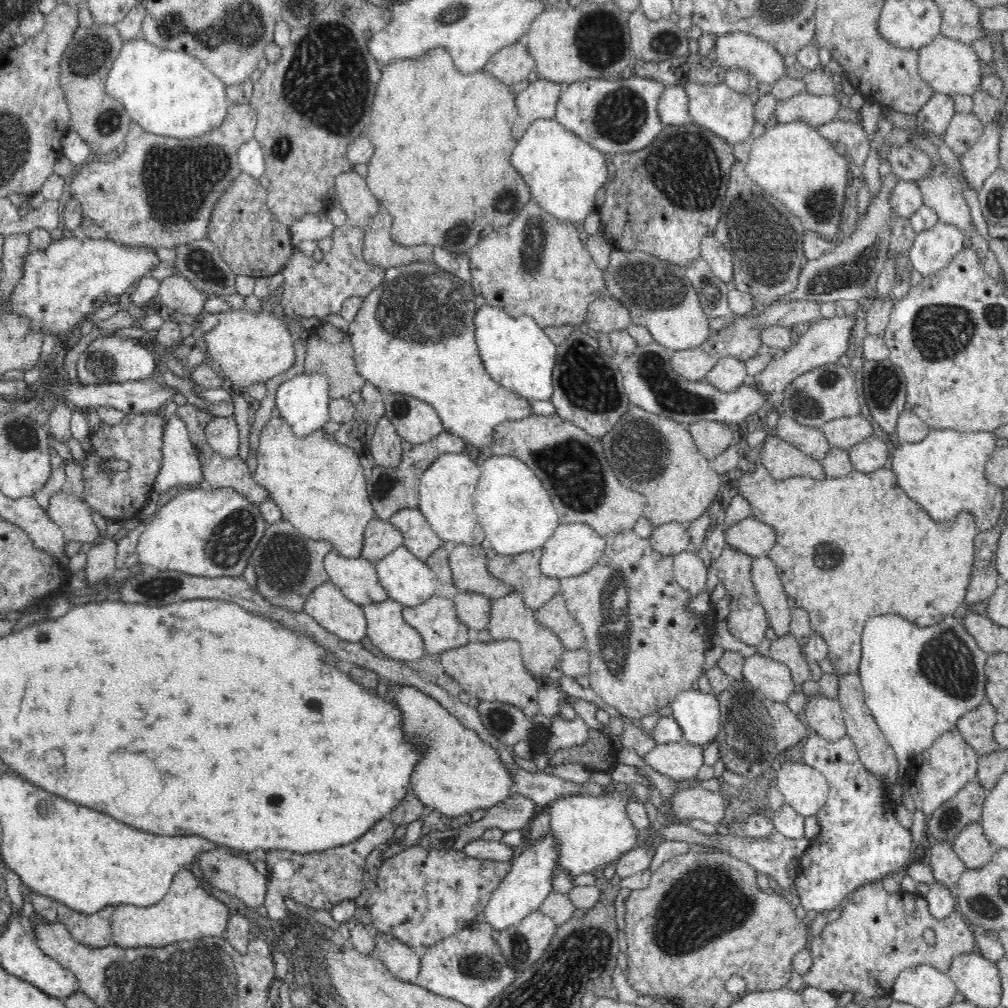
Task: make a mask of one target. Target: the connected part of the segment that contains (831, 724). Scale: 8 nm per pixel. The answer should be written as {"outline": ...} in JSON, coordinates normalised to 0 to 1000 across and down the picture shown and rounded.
{"outline":[[[819,689],[804,690],[798,700],[805,727],[812,727],[821,736],[829,736],[840,728],[836,706],[830,693]]]}

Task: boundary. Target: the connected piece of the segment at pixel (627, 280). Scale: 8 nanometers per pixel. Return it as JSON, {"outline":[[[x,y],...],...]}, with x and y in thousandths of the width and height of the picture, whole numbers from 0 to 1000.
{"outline":[[[609,245],[604,253],[604,265],[598,270],[601,279],[601,292],[621,303],[625,309],[625,317],[629,323],[641,324],[647,332],[647,338],[666,348],[678,348],[691,344],[705,333],[702,313],[696,307],[692,290],[682,278],[680,265],[656,258],[635,248],[613,248]]]}

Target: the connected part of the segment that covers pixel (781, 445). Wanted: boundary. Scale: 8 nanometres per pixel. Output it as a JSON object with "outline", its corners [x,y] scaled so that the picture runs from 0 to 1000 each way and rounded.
{"outline":[[[764,433],[758,437],[753,453],[762,469],[772,477],[790,472],[808,476],[820,474],[814,457],[806,455],[792,443],[772,433]]]}

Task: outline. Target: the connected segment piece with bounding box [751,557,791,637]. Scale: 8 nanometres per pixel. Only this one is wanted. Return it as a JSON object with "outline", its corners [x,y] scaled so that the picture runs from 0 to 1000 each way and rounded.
{"outline":[[[762,553],[747,554],[745,560],[745,576],[752,589],[755,600],[760,605],[763,620],[772,632],[782,630],[785,617],[785,606],[782,592],[770,561]]]}

